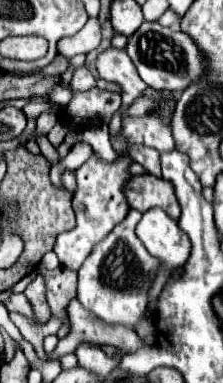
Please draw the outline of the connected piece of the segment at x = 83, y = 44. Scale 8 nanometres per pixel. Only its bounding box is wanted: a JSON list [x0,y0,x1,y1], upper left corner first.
[58,18,100,58]

